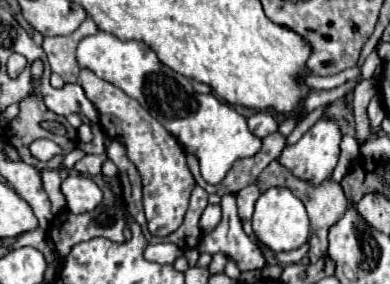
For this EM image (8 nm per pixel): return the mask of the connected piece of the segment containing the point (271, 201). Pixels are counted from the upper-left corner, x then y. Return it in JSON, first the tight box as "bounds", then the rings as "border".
{"bounds":[251,187,309,253],"border":[[[271,187],[265,193],[261,193],[261,197],[255,203],[255,213],[251,217],[251,223],[255,237],[275,253],[299,249],[309,239],[309,217],[305,205],[289,189],[283,187]]]}

